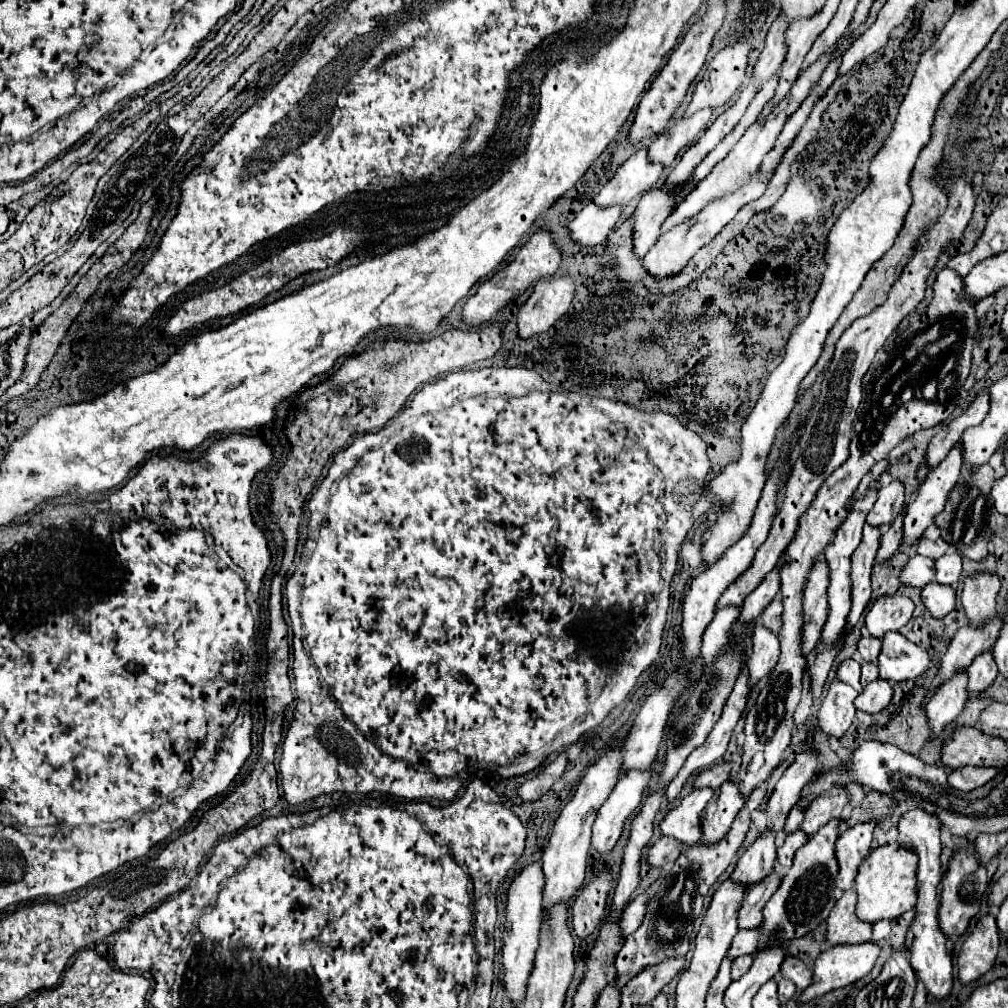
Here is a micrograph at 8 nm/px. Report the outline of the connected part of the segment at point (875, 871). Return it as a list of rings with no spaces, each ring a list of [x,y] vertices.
[[[897,843],[873,849],[859,865],[855,877],[855,891],[857,891],[855,915],[861,921],[877,923],[881,919],[897,919],[905,911],[911,911],[915,907],[915,883],[917,883],[915,865],[917,865],[915,853],[903,849]]]

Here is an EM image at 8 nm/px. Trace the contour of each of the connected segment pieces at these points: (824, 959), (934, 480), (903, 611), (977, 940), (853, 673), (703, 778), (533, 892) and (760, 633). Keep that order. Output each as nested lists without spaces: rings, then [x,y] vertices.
[[[875,943],[845,945],[845,947],[837,945],[825,949],[815,959],[813,981],[807,989],[801,991],[799,1001],[807,1003],[833,989],[859,981],[873,969],[877,957],[879,957],[879,947]]]
[[[957,443],[947,457],[927,473],[927,479],[917,491],[915,501],[907,507],[907,517],[905,517],[905,529],[903,529],[903,543],[913,545],[919,541],[925,533],[925,529],[935,521],[935,515],[941,513],[947,493],[951,487],[959,481],[963,465],[963,447]]]
[[[883,595],[873,601],[865,615],[865,625],[873,637],[887,631],[901,631],[913,615],[913,601],[905,595]]]
[[[983,915],[971,935],[961,945],[957,967],[959,981],[971,983],[987,973],[995,965],[995,957],[999,951],[999,929],[995,925],[993,915]]]
[[[857,657],[845,659],[839,665],[839,669],[837,669],[837,679],[839,681],[847,681],[851,687],[855,687],[859,691],[859,689],[863,689],[861,683],[859,683],[859,669],[861,669],[861,665],[859,665],[859,659]]]
[[[725,761],[725,763],[717,763],[709,769],[703,769],[695,781],[693,781],[693,789],[703,789],[703,787],[709,787],[709,789],[719,789],[719,785],[723,781],[727,781],[729,777],[729,771],[731,771],[731,763]]]
[[[541,861],[529,863],[521,869],[519,875],[515,875],[509,891],[507,891],[507,911],[505,911],[505,931],[503,931],[503,967],[505,967],[505,997],[511,1001],[517,1001],[517,1005],[523,1001],[525,991],[527,991],[527,977],[531,973],[531,965],[535,959],[535,949],[539,945],[539,929],[541,929],[541,919],[543,919],[543,885],[545,885],[545,875],[541,869]]]
[[[761,623],[755,627],[753,633],[753,647],[747,659],[749,673],[751,673],[751,687],[755,687],[755,681],[765,677],[775,667],[775,661],[779,657],[779,639],[775,633],[765,629]]]

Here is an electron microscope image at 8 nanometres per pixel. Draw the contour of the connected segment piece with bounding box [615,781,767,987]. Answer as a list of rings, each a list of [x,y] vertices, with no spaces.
[[[767,781],[755,787],[755,791],[747,797],[743,809],[737,813],[729,833],[715,845],[705,845],[705,843],[695,843],[687,849],[683,849],[681,857],[675,861],[671,871],[659,881],[655,895],[651,897],[647,905],[647,915],[641,923],[641,927],[631,933],[631,937],[625,939],[621,951],[615,957],[615,967],[619,973],[619,987],[623,987],[635,973],[641,973],[647,965],[655,965],[657,961],[663,961],[663,957],[675,957],[675,955],[687,955],[689,951],[689,935],[693,929],[695,917],[699,917],[703,909],[705,895],[709,893],[711,885],[719,879],[719,875],[729,867],[733,861],[737,849],[741,847],[745,833],[749,829],[749,813],[757,809],[767,793]]]

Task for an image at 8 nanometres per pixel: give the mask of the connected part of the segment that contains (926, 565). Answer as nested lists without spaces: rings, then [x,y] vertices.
[[[915,555],[903,565],[903,569],[899,573],[899,581],[901,581],[901,585],[921,589],[923,585],[935,581],[933,573],[935,573],[935,563],[927,557]]]

